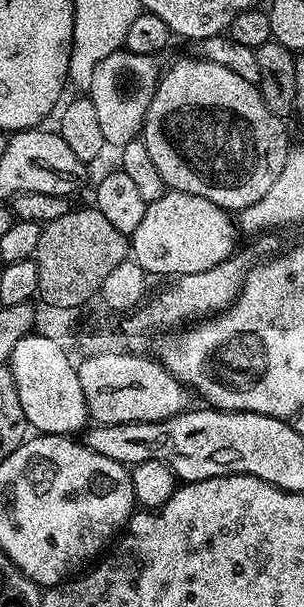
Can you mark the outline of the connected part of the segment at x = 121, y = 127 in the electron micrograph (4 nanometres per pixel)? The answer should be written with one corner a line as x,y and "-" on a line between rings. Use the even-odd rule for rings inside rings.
121,48
105,56
92,76
88,96
96,104
100,128
104,131
107,147
121,148
135,141
141,135
142,126
152,104
152,96
158,87
160,77
159,59
153,54
137,54

